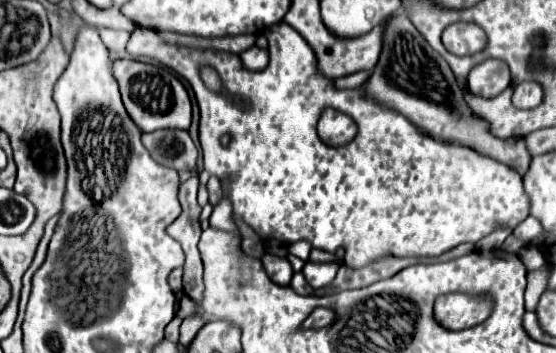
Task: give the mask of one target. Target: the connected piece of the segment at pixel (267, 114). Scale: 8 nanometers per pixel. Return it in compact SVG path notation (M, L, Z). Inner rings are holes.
M281 22L281 24L275 24L273 28L267 30L267 40L269 40L269 64L265 70L259 70L259 72L253 72L253 70L247 70L245 66L239 66L239 56L237 54L229 54L229 52L213 52L213 50L191 50L191 48L179 48L179 46L169 46L165 42L161 42L157 38L157 32L153 30L143 30L143 28L137 28L133 34L131 34L131 40L127 44L127 52L131 58L137 58L137 56L147 56L147 58L153 58L157 62L161 62L163 66L175 70L179 76L183 76L193 92L195 92L195 98L197 98L197 104L201 106L201 124L199 124L199 142L201 142L201 148L203 148L203 156L205 156L205 170L211 174L211 176L217 176L221 182L227 180L227 194L229 194L229 200L231 200L231 206L233 206L233 214L241 220L245 220L245 224L248 224L263 240L275 239L279 242L291 244L299 242L299 240L307 240L313 248L319 250L325 250L327 252L336 252L339 248L345 248L345 264L349 268L361 268L361 266L367 266L371 264L373 260L377 258L383 258L383 256L439 256L455 246L459 246L461 242L477 242L481 240L485 234L493 232L497 226L509 226L509 228L515 228L521 220L525 220L529 216L529 196L525 196L525 188L523 188L523 178L511 170L509 166L493 160L493 158L487 158L487 156L481 156L477 152L471 152L469 148L461 148L461 146L453 146L453 144L445 144L445 142L437 142L433 140L431 136L427 136L425 132L421 132L409 118L405 118L401 112L395 112L387 106L383 106L381 102L369 98L361 88L347 88L347 90L339 90L335 88L335 80L333 78L327 78L325 74L321 74L321 70L317 68L317 58L315 58L315 52L313 48L309 48L307 40L295 30L291 28L289 24ZM203 66L209 66L213 70L217 70L219 78L221 78L221 84L223 84L223 90L225 92L213 92L205 86L205 82L201 80L201 68ZM233 98L237 98L243 102L241 104L235 104ZM323 108L335 108L339 112L345 112L347 116L351 116L359 128L357 136L345 144L345 146L327 146L323 144L323 140L317 136L317 120L319 120L319 114ZM223 132L231 134L231 142L227 148L223 148L219 144L219 138L223 136Z

